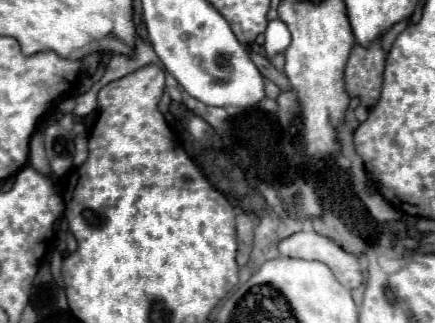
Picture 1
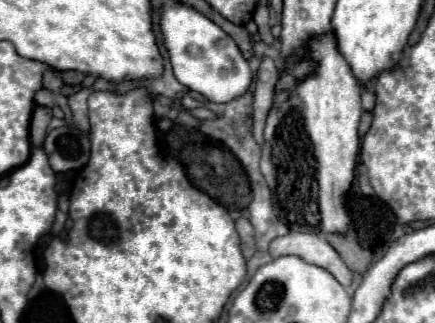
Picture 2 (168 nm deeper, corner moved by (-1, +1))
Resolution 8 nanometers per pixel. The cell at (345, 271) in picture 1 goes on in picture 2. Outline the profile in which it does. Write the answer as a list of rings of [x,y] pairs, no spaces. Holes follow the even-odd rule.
[[[288,233],[288,235],[276,237],[270,243],[268,253],[272,255],[272,259],[282,257],[282,255],[296,255],[296,257],[304,259],[306,263],[324,267],[344,287],[352,283],[352,271],[340,259],[340,255],[334,251],[334,247],[316,233]]]

